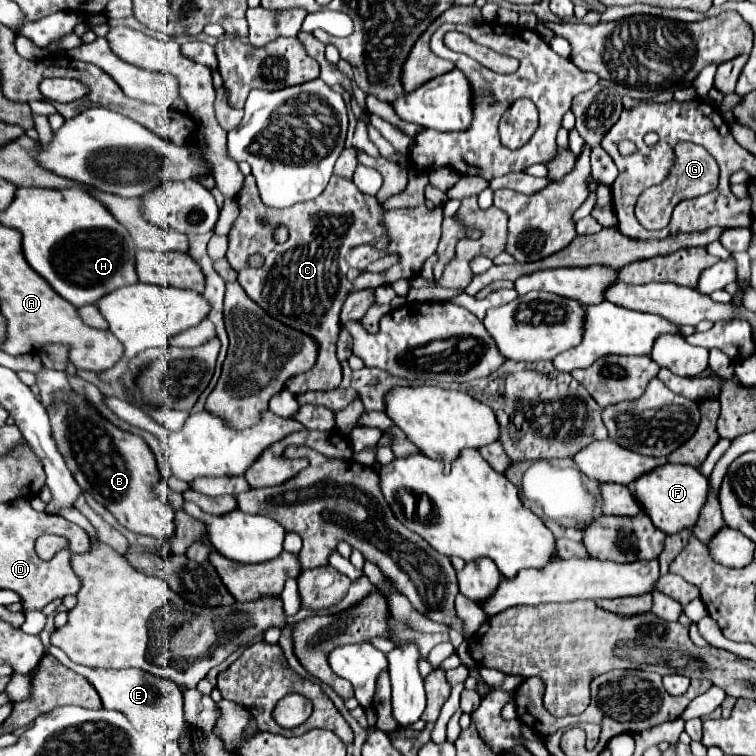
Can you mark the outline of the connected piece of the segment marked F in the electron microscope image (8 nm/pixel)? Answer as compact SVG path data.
M664 463L636 477L634 483L628 485L628 489L632 491L640 507L650 515L654 525L670 535L682 529L690 529L696 523L698 511L706 503L708 479L696 467L684 465L684 463Z

